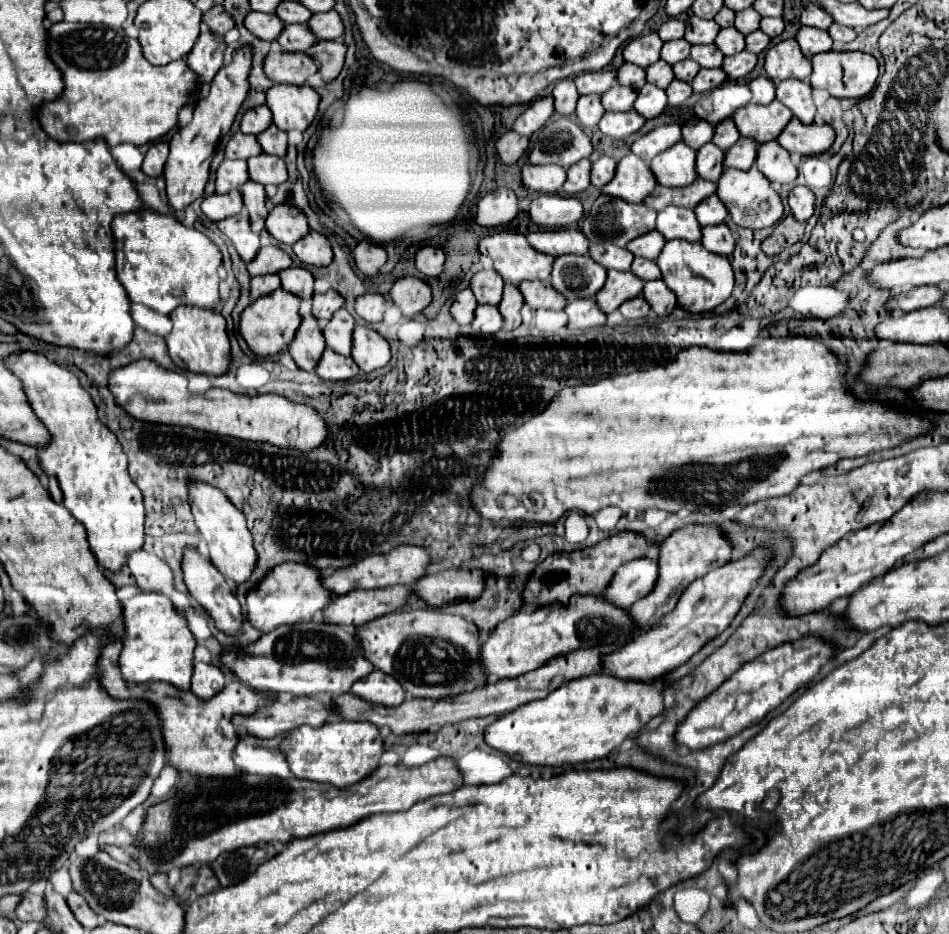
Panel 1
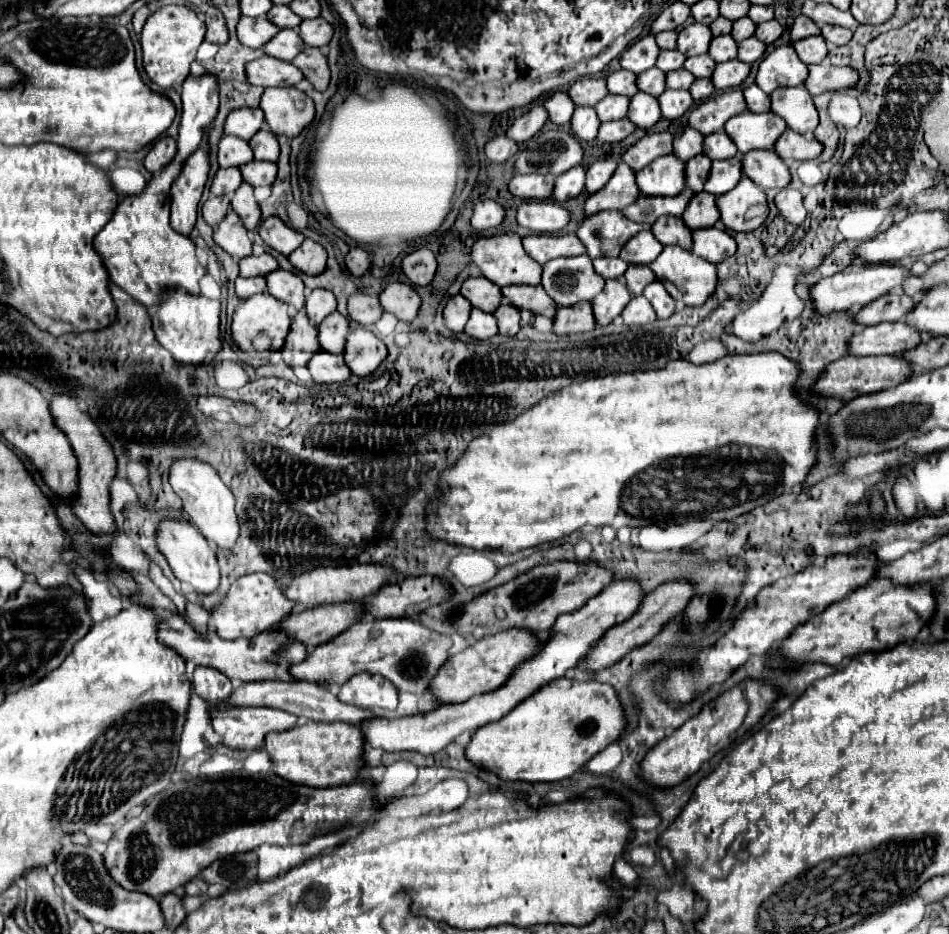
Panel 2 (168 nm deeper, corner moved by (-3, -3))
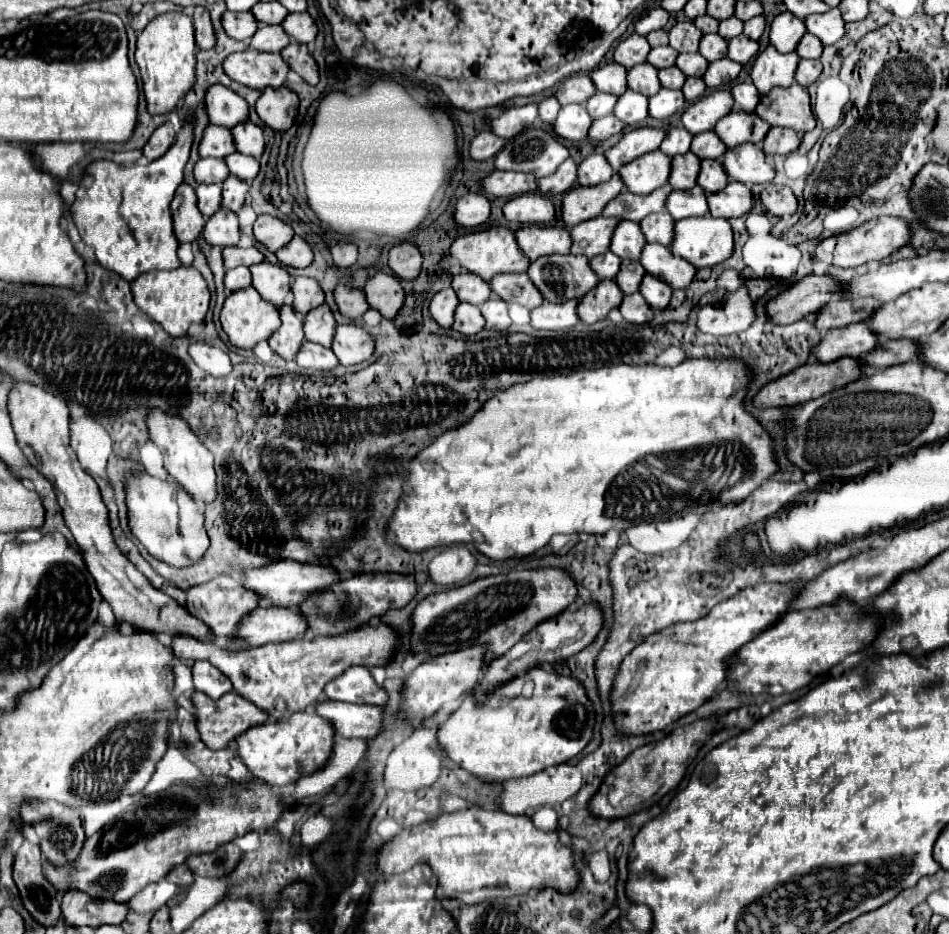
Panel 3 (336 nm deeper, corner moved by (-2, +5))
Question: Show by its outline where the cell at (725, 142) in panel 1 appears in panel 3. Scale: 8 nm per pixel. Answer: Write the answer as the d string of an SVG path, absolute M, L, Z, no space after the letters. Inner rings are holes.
M702 132L698 136L692 138L692 146L690 150L700 158L700 160L720 160L726 152L726 146L722 144L722 140L716 136L716 132Z

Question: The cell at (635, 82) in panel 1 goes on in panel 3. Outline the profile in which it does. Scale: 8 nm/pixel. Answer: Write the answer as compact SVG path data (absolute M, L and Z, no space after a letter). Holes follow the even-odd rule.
M612 62L612 64L604 64L598 70L590 72L590 80L594 82L598 92L608 92L614 96L622 96L628 90L626 84L626 68Z

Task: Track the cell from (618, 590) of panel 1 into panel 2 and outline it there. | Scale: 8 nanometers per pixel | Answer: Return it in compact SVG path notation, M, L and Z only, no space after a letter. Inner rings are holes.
M623 578L617 582L611 582L607 588L599 592L599 596L591 598L581 610L563 614L557 618L553 632L549 640L543 644L537 656L523 662L513 676L497 690L485 692L483 696L473 696L471 700L463 704L451 704L451 708L437 708L427 714L415 714L415 716L401 716L401 718L373 718L363 722L363 736L369 746L383 748L387 752L401 752L401 750L413 750L421 752L425 756L441 752L449 742L453 742L459 734L465 730L477 730L479 726L487 722L495 722L503 718L511 708L515 708L519 702L523 702L527 696L539 690L539 686L565 676L569 668L575 668L581 658L593 648L593 644L615 624L631 618L635 610L639 608L643 600L643 590L637 580Z

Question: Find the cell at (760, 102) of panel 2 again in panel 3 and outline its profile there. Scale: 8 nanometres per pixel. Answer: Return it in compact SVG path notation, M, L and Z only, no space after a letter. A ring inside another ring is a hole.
M742 82L742 84L736 84L732 86L730 94L734 96L734 102L738 108L742 108L744 112L754 112L758 100L760 100L760 94L758 90L754 88L752 82Z

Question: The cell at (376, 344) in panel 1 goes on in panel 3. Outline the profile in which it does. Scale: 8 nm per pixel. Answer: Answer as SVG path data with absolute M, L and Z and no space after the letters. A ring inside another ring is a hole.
M344 324L344 326L336 326L332 352L338 356L342 366L354 366L372 356L374 342L364 328Z

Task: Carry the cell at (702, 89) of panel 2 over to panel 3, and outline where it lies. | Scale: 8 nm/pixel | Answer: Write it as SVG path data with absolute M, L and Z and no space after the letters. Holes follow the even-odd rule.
M692 76L692 78L686 78L686 84L684 84L682 92L684 92L684 98L686 98L688 102L692 102L692 100L700 98L700 96L706 92L704 80L702 80L702 78L696 78L696 76Z

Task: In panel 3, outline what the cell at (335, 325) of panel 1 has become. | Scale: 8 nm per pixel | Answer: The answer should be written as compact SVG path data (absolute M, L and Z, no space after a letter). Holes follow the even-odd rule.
M320 304L318 308L314 308L306 314L306 320L304 320L306 340L330 348L332 338L334 338L334 330L336 330L336 320L326 304Z

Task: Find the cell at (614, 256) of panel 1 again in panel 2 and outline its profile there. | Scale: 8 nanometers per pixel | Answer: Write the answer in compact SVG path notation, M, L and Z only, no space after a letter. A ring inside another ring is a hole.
M601 256L599 260L593 260L593 266L597 270L597 274L601 274L605 280L607 278L619 278L623 276L623 272L627 270L627 262L621 258L609 258L609 256Z

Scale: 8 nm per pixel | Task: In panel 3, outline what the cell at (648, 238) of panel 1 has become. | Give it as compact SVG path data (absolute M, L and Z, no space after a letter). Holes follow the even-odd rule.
M622 220L618 222L618 228L614 230L614 236L610 240L610 252L614 252L622 260L638 260L644 244L646 240L640 226L636 222Z

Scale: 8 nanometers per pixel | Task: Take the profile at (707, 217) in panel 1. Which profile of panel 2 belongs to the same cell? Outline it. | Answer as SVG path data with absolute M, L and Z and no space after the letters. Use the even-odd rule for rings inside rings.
M709 192L695 194L687 210L683 212L683 222L691 230L715 226L719 222L719 208L715 208L715 196L711 196Z

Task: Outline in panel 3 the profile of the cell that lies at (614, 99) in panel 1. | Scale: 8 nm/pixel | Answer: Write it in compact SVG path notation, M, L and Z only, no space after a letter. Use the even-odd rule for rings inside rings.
M598 92L598 94L594 94L594 96L586 102L586 110L588 110L588 114L596 120L596 118L602 118L602 116L612 114L616 100L618 100L616 96L610 96L610 94Z

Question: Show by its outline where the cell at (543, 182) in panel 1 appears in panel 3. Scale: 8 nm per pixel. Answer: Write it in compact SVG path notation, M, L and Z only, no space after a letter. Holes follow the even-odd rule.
M494 170L488 176L480 180L480 186L486 194L490 196L518 196L518 194L528 194L536 192L536 178L530 174L522 172L502 172Z

